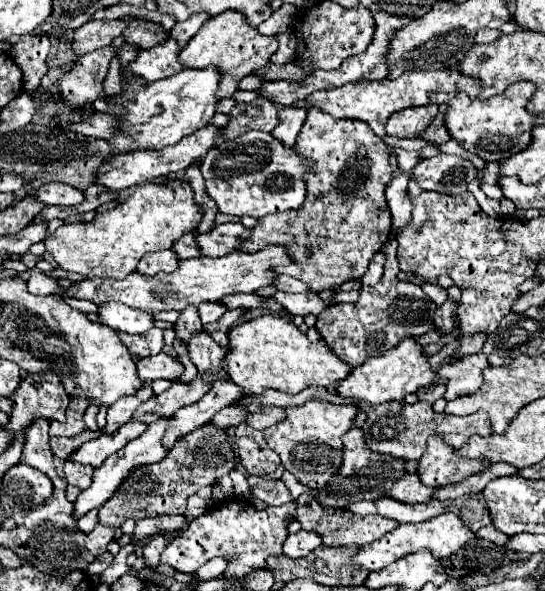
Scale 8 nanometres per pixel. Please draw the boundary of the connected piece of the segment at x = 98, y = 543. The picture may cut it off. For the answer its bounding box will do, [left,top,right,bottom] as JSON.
[85,523,115,555]

